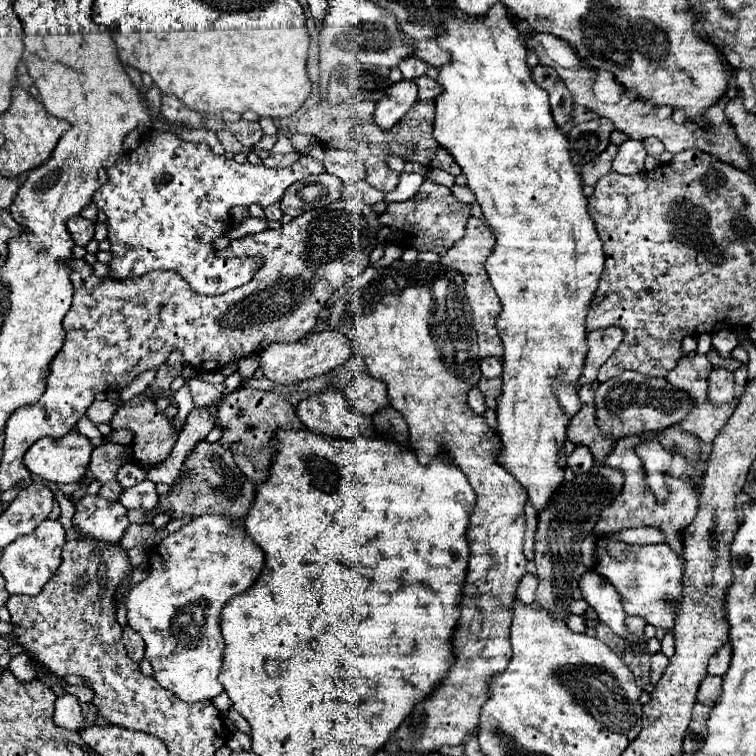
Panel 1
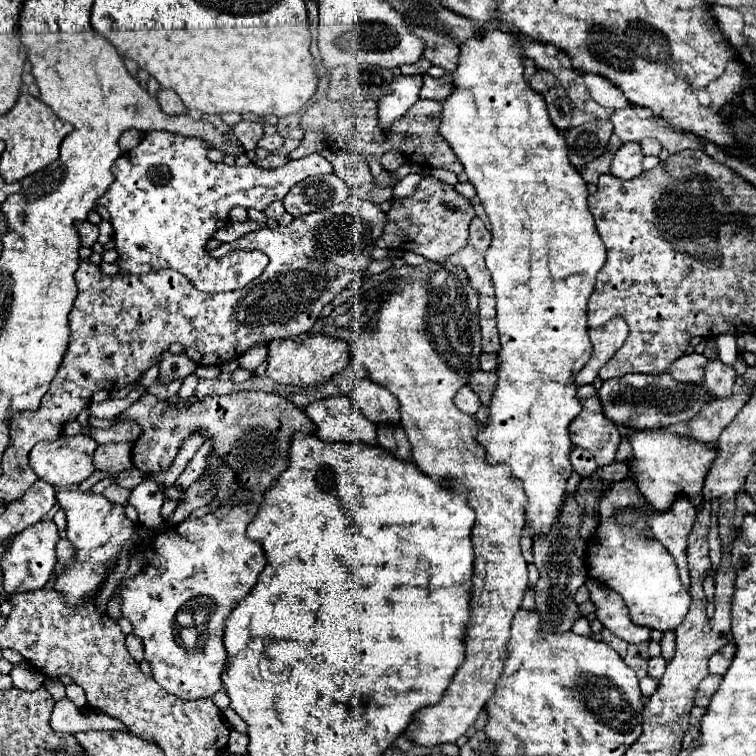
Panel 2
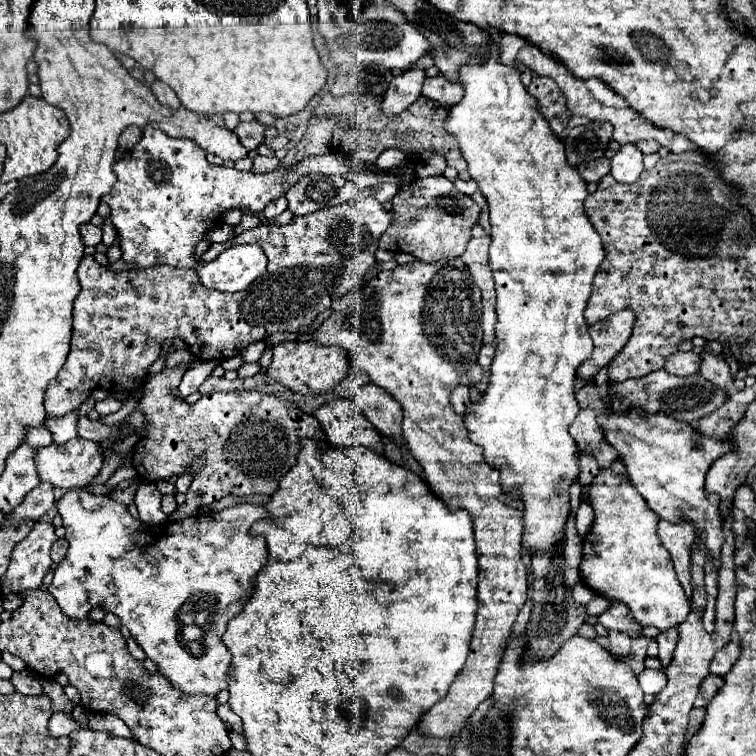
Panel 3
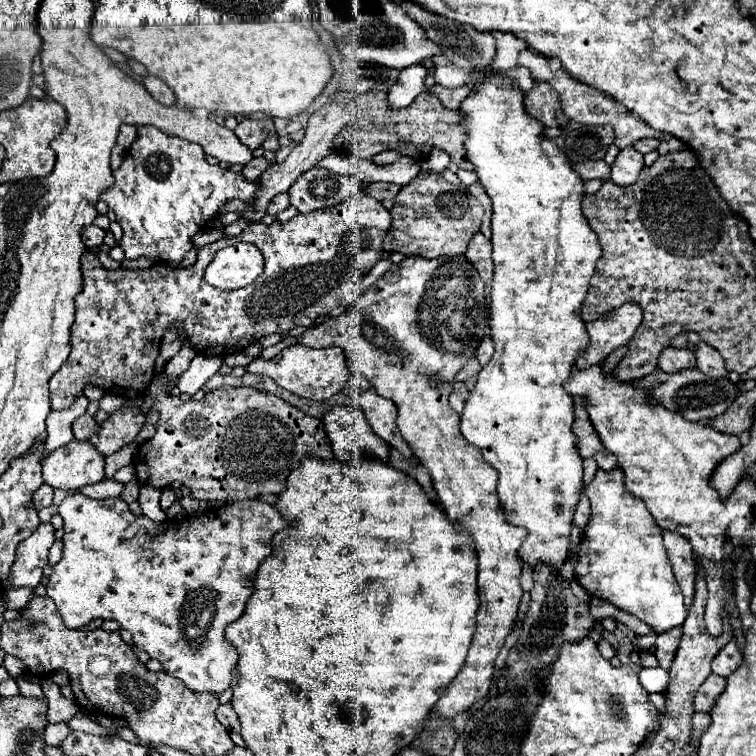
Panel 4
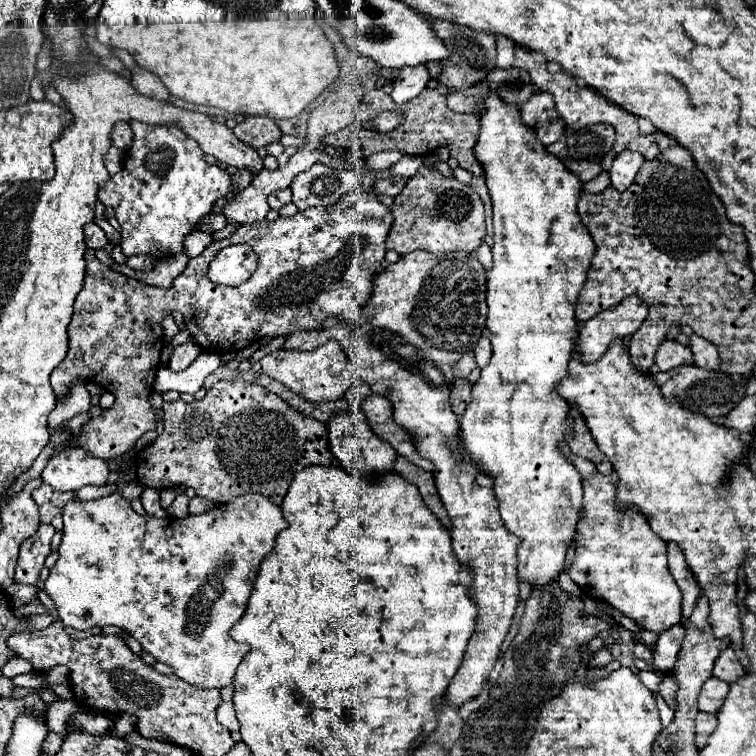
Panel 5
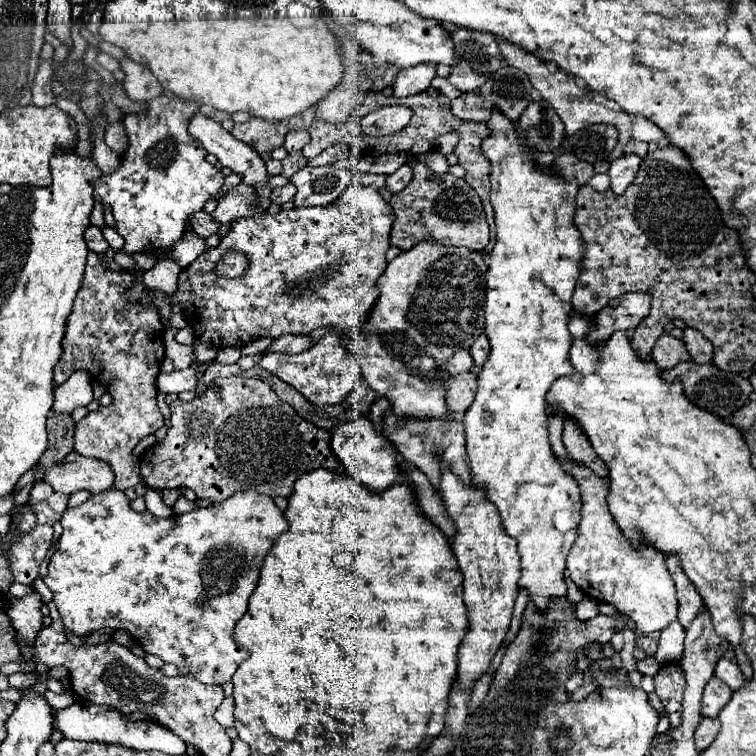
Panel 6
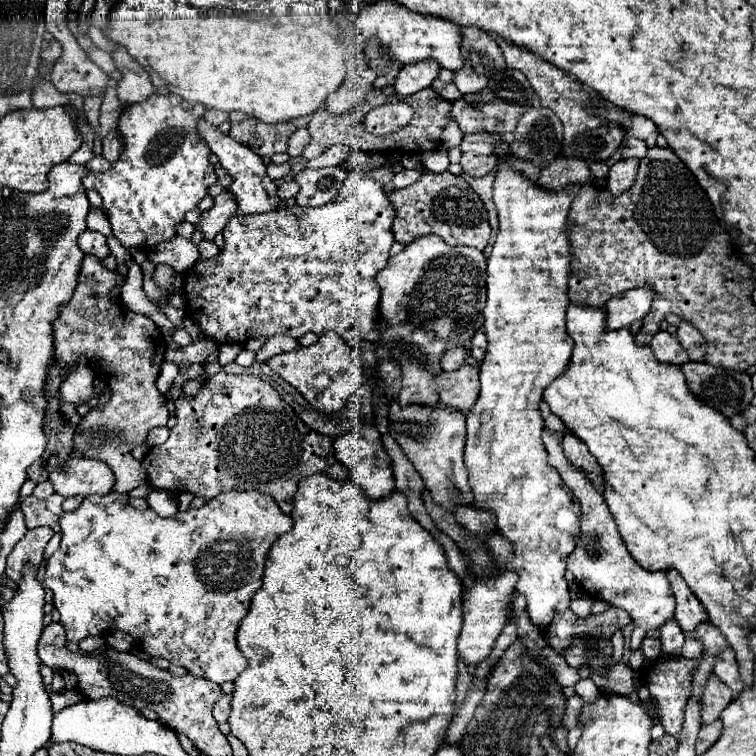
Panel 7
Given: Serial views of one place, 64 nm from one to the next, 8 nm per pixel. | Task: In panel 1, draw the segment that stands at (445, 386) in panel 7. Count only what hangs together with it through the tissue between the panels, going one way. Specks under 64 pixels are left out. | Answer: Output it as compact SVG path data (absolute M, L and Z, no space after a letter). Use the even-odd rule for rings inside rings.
M470 388L466 394L466 404L470 406L470 410L474 410L476 414L484 414L486 404L484 404L484 396L478 388Z

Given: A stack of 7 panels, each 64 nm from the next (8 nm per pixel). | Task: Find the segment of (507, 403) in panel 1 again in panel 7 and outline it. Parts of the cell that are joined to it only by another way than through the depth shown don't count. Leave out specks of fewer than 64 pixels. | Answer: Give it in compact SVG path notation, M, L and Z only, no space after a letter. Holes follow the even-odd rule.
M498 158L500 170L494 182L500 230L488 260L486 276L488 302L484 308L484 332L488 336L488 348L480 366L480 396L476 406L466 414L468 436L464 464L468 468L474 506L492 512L496 516L496 532L508 538L514 546L514 558L506 568L518 574L516 592L526 598L530 622L544 630L556 612L570 608L570 584L564 574L568 554L574 548L574 538L580 532L580 504L572 490L560 480L558 472L546 464L546 448L542 444L544 420L538 410L544 388L566 370L574 348L574 342L566 332L566 308L570 304L570 242L566 218L576 196L576 186L548 192L514 172L508 162L510 158Z

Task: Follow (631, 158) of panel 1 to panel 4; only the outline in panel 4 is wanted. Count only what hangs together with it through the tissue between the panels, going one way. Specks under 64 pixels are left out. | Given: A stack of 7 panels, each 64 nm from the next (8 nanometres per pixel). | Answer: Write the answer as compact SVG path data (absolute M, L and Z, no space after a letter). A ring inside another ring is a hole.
M632 146L620 150L620 154L616 156L616 162L612 164L612 182L616 186L632 186L638 180L640 170L644 168L644 158L640 152L636 152Z

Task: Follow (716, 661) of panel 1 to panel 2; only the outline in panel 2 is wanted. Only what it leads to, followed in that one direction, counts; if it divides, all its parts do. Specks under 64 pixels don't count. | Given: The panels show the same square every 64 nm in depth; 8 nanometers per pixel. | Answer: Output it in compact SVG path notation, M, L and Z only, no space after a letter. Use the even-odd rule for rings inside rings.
M734 642L726 644L720 652L716 652L716 656L710 658L710 672L712 672L712 674L720 674L720 676L726 674L726 670L728 670L730 664L732 664L734 654L736 654L736 646L734 646Z

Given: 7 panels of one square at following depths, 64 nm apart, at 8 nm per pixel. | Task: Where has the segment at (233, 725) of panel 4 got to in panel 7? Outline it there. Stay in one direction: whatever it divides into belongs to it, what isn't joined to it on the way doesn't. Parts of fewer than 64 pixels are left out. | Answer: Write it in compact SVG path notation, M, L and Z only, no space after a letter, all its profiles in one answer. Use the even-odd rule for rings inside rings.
M222 694L220 700L214 704L212 714L214 714L216 722L226 722L226 718L230 714L230 700L232 700L232 694Z

